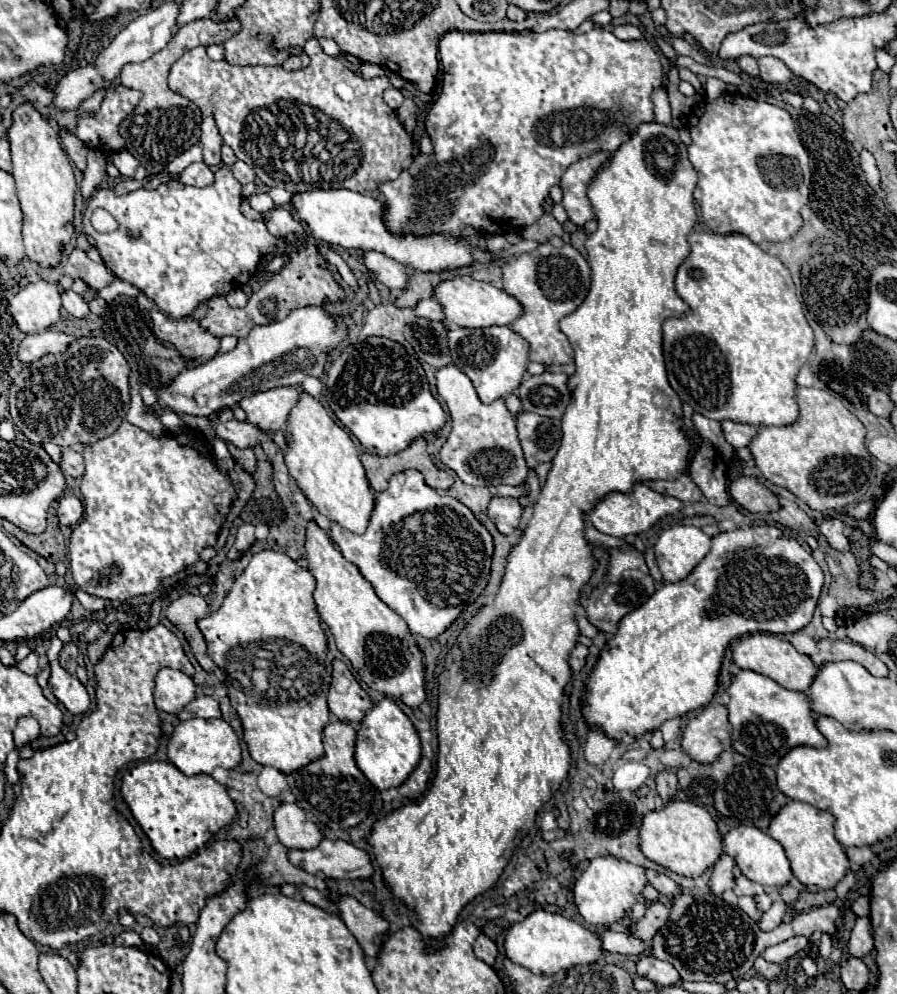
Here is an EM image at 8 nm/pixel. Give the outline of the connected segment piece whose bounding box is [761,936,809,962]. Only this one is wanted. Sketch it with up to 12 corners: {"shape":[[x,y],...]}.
{"shape":[[797,936],[763,950],[767,962],[785,962],[809,946]]}

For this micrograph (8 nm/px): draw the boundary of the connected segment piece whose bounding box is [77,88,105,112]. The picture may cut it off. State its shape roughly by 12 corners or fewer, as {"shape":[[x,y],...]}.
{"shape":[[103,88],[85,100],[77,110],[95,112],[103,102]]}

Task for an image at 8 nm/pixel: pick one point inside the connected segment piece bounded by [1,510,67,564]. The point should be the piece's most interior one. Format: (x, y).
(50, 545)

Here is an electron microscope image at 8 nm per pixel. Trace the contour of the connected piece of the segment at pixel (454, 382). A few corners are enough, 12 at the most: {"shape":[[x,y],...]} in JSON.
{"shape":[[437,370],[453,430],[441,462],[465,484],[525,484],[515,416]]}

